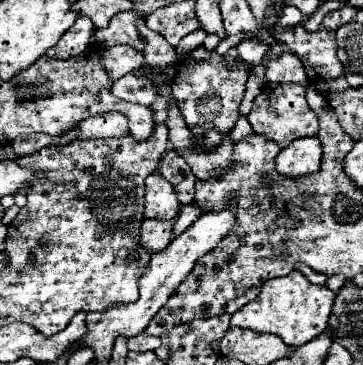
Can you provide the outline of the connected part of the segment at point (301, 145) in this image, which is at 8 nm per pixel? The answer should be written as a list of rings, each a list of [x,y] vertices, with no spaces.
[[[317,136],[297,138],[277,156],[277,170],[285,176],[315,174],[321,166],[321,142]]]

